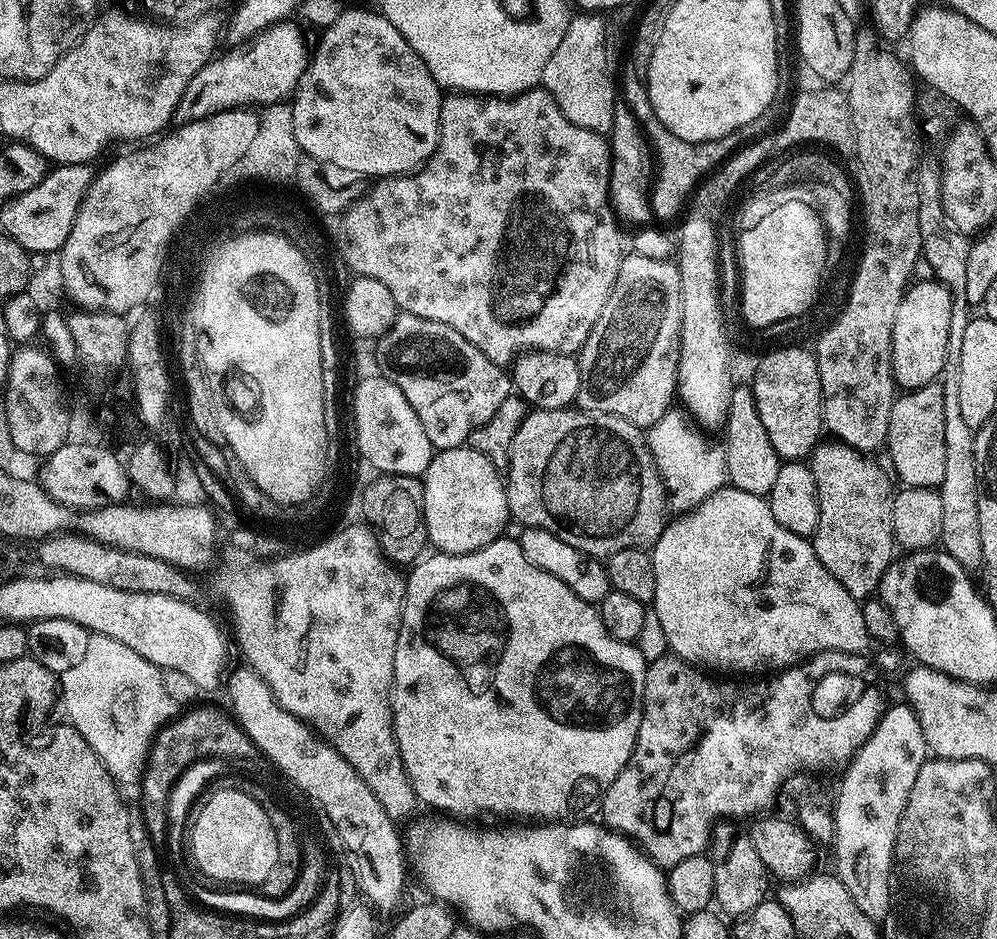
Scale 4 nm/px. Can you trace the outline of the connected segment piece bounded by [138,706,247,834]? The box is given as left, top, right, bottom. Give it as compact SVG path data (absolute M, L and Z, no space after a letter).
M192 706L187 709L185 714L177 715L176 719L168 721L159 734L152 739L152 748L148 751L148 761L144 767L144 776L140 779L138 791L140 791L139 811L144 818L144 826L149 833L158 834L165 831L168 823L168 799L174 790L174 786L178 782L178 778L182 778L182 774L190 766L194 766L194 762L199 760L217 760L219 755L242 754L244 752L247 736L243 729L236 723L235 719L227 711L224 712L220 708L196 708Z

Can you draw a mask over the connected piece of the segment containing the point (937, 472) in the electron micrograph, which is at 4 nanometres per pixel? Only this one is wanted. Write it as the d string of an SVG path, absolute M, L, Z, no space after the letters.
M933 382L897 395L890 410L887 452L892 459L891 471L901 485L939 489L942 473L946 471L946 414L942 414L940 383Z

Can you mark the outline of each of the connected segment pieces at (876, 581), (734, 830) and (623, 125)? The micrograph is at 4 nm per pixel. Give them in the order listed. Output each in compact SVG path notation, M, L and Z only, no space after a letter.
M821 442L812 449L810 467L814 474L814 486L818 498L818 526L810 539L816 556L846 586L846 590L855 600L861 602L869 599L879 589L884 571L892 565L898 545L892 537L892 497L894 480L887 471L883 472L865 453L849 444L839 442Z
M734 822L717 823L713 827L708 850L714 866L714 902L717 909L728 918L739 918L752 912L760 902L768 898L768 886L772 883L762 858L754 849L751 837L739 828Z
M617 103L614 110L614 126L610 133L612 149L612 173L608 183L608 202L612 213L621 225L644 226L653 219L650 189L654 179L654 153L644 128L628 105Z

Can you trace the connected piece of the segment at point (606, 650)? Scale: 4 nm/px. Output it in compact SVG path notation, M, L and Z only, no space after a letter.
M501 538L490 542L485 548L479 548L461 556L431 555L425 555L419 562L413 563L410 568L412 573L407 573L406 576L404 613L400 615L400 633L398 634L398 646L394 650L394 674L392 675L392 725L396 731L398 750L402 754L402 762L406 766L406 774L410 778L410 786L414 790L417 801L421 805L429 804L430 807L437 808L440 814L449 814L454 818L468 818L464 816L476 816L479 812L506 812L510 816L532 816L528 818L536 822L584 822L595 817L600 811L600 804L604 801L606 790L610 790L610 782L614 782L614 778L618 778L618 774L622 774L626 762L630 762L630 754L634 754L638 730L642 726L644 683L649 664L642 658L635 643L627 644L610 635L606 626L602 626L599 611L582 598L578 598L578 594L574 594L574 590L570 590L570 586L566 586L566 582L558 582L558 578L554 578L554 574L546 574L546 570L538 570L538 566L534 566L534 562L529 562L526 554L522 554L519 539Z

